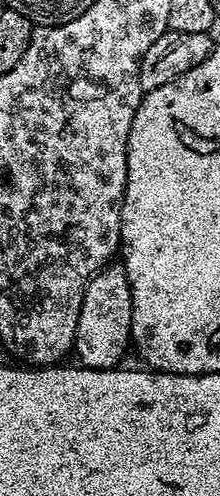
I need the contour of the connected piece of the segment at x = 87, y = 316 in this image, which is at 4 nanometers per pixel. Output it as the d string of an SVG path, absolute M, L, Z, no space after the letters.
M111 262L95 272L84 290L84 302L80 306L80 322L76 322L76 338L73 355L83 368L116 368L132 348L132 290L128 286L126 267Z

